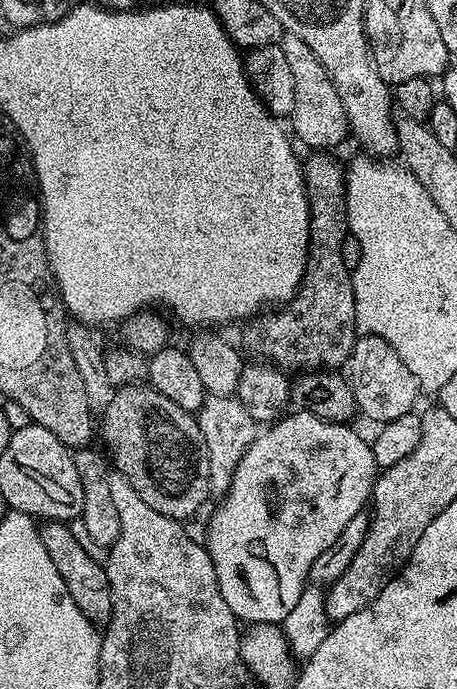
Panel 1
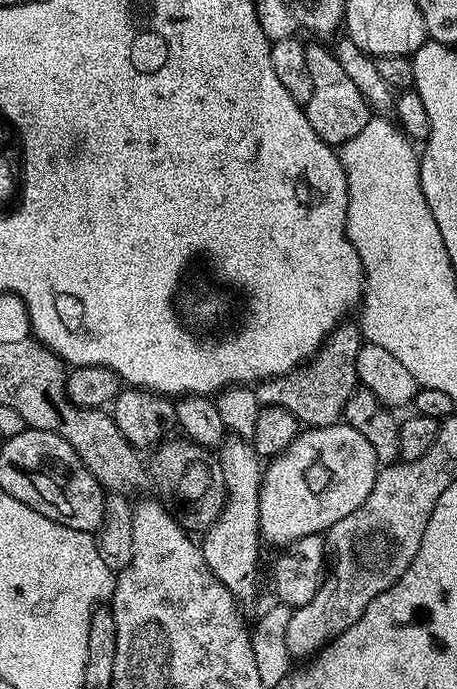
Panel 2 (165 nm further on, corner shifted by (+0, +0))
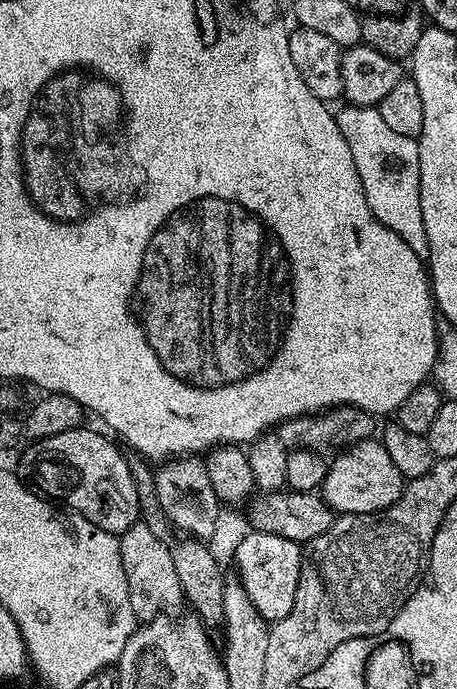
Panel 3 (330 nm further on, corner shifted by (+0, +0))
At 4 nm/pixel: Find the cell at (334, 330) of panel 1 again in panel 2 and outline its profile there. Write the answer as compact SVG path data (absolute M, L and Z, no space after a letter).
M352 322L341 323L324 339L323 346L316 351L311 360L303 363L285 376L271 380L261 380L254 391L261 406L278 406L290 410L301 425L321 428L341 423L344 407L358 391L356 359L362 345L359 327Z

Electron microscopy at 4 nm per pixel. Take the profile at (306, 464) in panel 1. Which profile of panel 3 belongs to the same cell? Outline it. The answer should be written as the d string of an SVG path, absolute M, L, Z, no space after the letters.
M379 439L359 440L352 447L331 457L328 473L322 485L322 498L336 514L381 512L389 508L404 492L404 475L394 466L394 458L386 454L386 446Z

